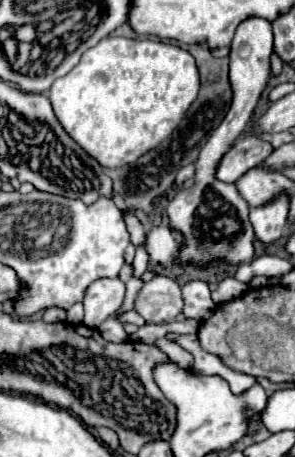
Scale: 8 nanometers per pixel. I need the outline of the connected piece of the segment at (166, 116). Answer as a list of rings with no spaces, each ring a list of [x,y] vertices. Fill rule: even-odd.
[[[105,37],[85,51],[81,61],[65,77],[59,77],[51,85],[49,101],[69,137],[97,159],[101,167],[115,169],[137,161],[141,155],[163,143],[177,129],[198,93],[199,72],[191,53],[177,45],[151,39]]]

